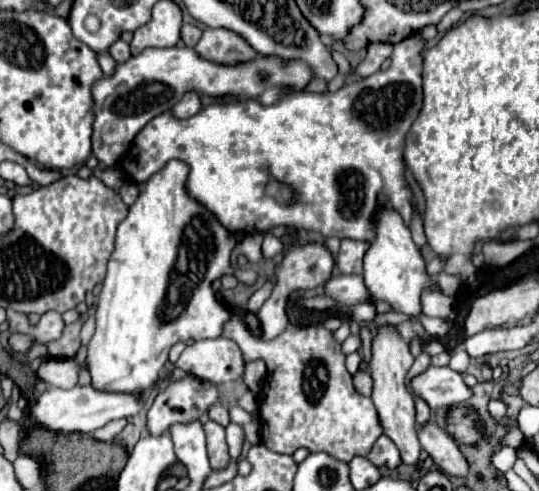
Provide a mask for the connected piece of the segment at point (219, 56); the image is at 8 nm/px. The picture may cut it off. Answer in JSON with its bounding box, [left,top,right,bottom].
[194,28,258,66]

